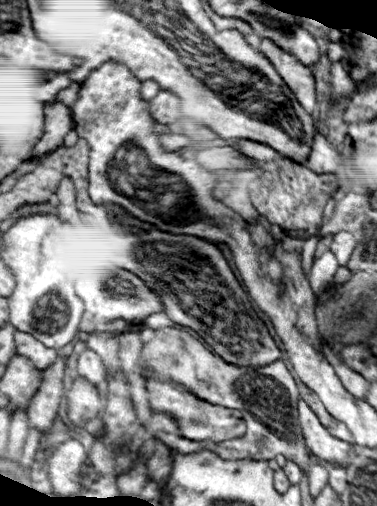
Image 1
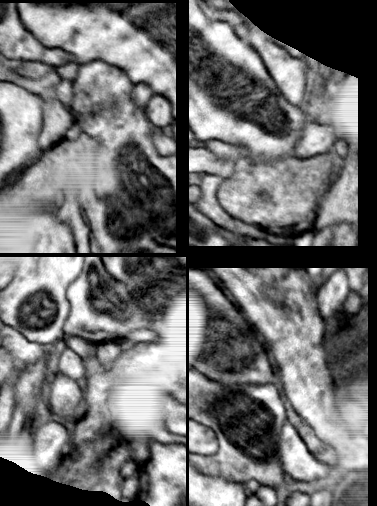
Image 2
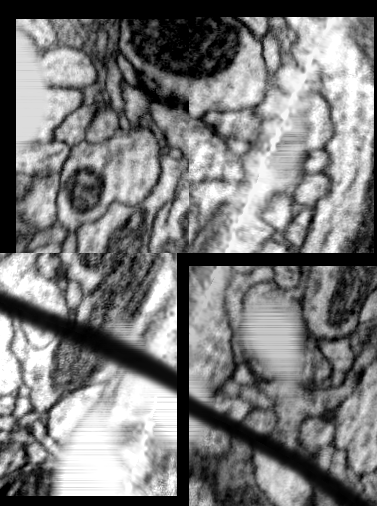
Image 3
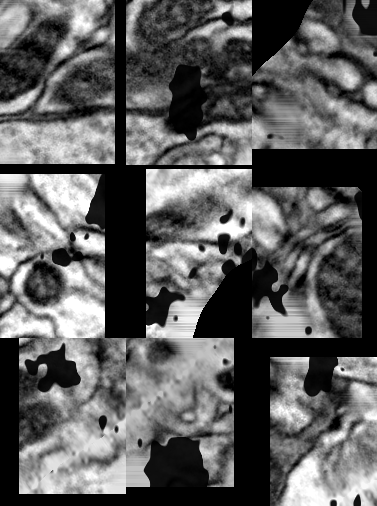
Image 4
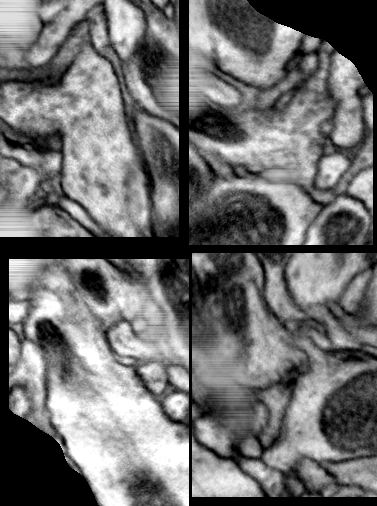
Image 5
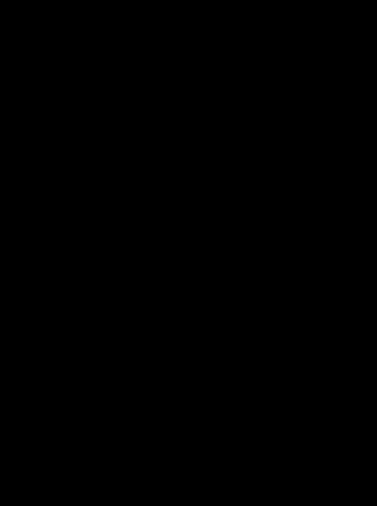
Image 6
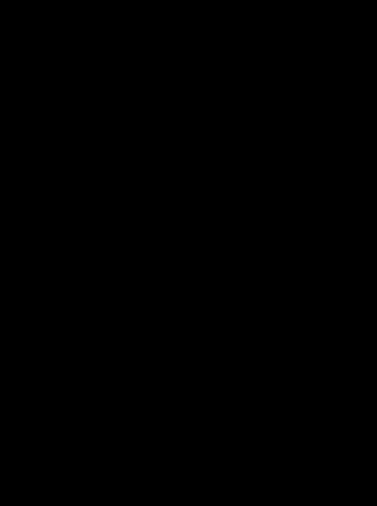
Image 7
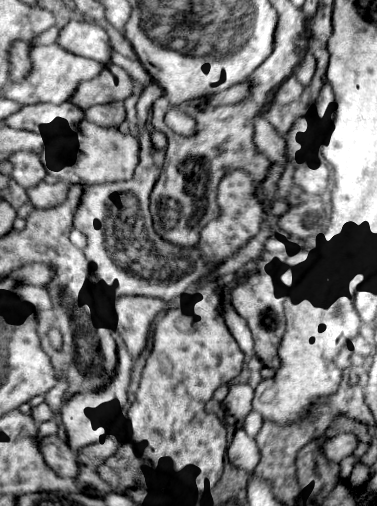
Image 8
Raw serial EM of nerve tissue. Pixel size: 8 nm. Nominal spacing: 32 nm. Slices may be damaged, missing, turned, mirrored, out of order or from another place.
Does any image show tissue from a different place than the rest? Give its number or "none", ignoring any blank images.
none

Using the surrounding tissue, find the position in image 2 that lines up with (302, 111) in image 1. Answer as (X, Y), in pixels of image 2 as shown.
(287, 102)

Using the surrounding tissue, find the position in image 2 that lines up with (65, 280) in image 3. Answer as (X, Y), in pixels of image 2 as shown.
(130, 340)

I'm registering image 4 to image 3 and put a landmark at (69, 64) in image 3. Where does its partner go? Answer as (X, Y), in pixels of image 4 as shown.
(265, 215)

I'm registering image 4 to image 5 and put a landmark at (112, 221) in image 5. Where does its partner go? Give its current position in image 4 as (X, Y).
(145, 152)

